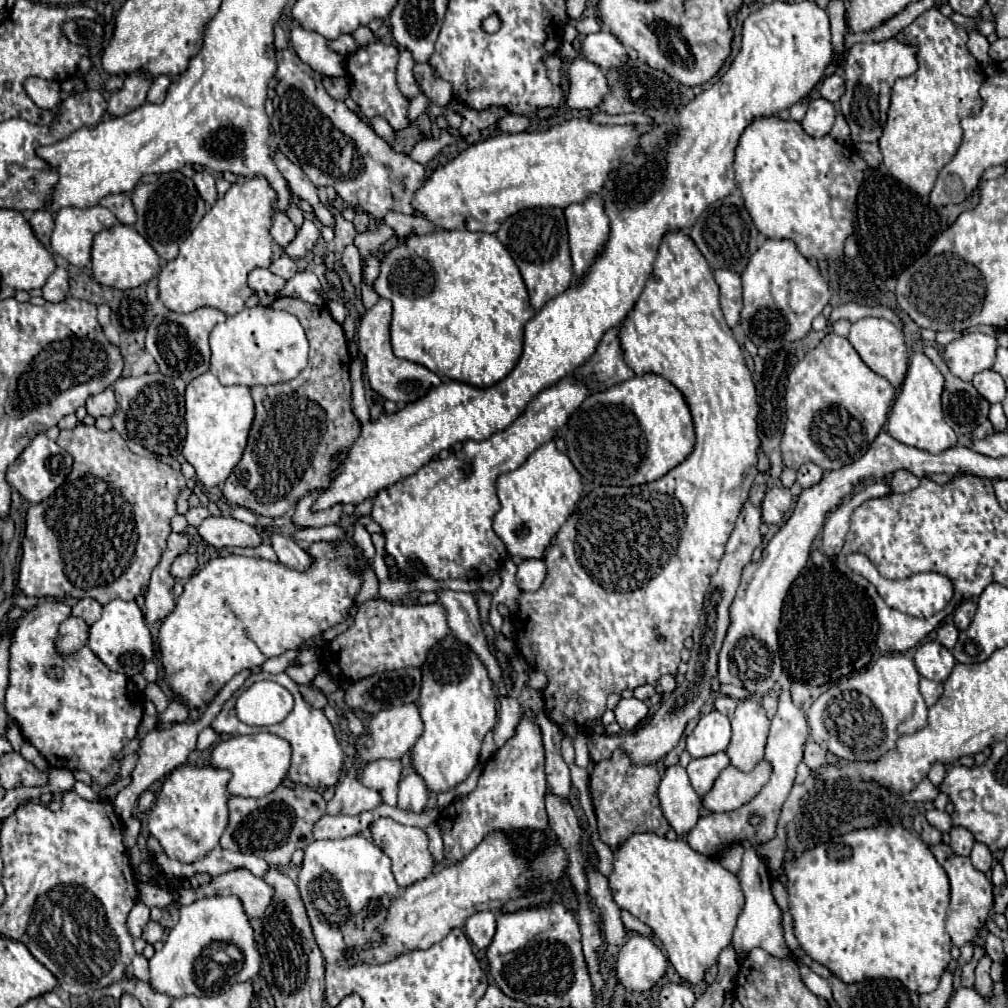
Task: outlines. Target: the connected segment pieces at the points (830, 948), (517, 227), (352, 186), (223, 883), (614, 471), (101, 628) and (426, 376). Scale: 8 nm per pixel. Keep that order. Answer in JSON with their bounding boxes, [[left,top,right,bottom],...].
[[786,825,952,993],[496,207,574,311],[270,51,426,219],[174,869,274,917],[564,375,696,485],[88,599,154,677],[358,299,442,407]]

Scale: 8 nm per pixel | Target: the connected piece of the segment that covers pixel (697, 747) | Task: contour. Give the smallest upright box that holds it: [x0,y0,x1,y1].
[686,711,730,757]

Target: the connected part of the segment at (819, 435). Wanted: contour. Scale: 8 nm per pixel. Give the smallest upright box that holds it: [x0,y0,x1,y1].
[780,333,896,471]

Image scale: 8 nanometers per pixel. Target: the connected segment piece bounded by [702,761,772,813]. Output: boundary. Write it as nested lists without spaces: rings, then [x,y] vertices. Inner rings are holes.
[[[760,761],[752,771],[744,773],[734,765],[728,765],[716,779],[714,787],[704,795],[702,803],[712,813],[726,813],[746,805],[768,783],[772,767],[768,761]]]

